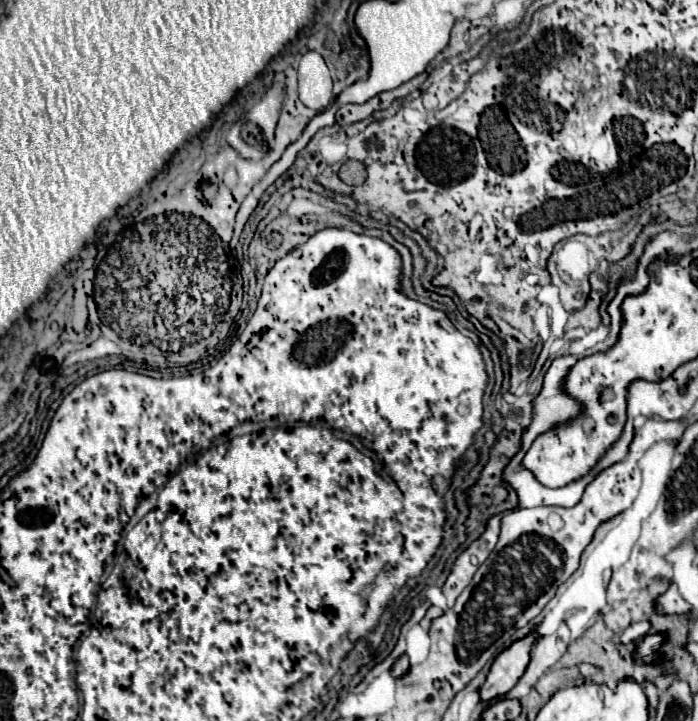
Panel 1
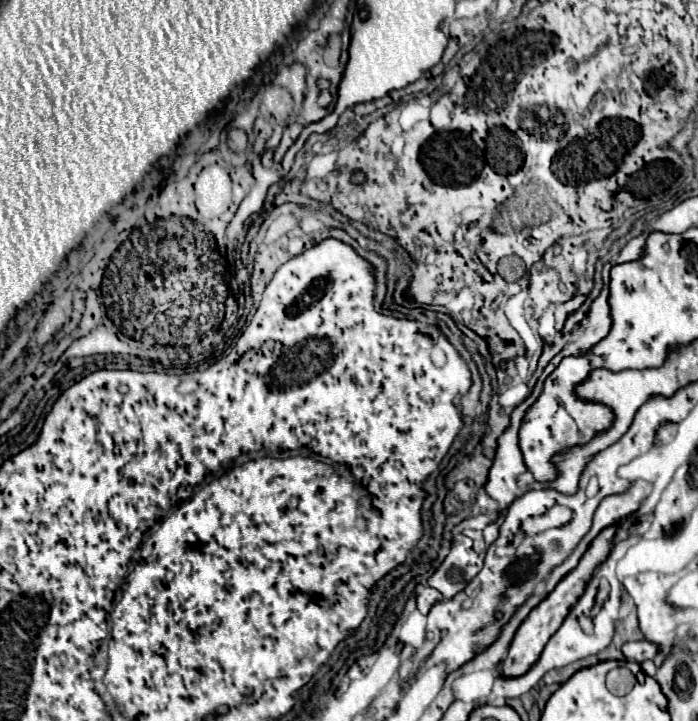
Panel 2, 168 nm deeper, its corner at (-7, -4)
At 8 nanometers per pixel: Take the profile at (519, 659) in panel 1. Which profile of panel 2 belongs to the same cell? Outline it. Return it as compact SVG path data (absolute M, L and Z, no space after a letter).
M606 528L606 532L600 532L600 534L596 536L594 544L590 544L590 552L586 552L586 556L580 560L578 568L574 568L574 572L570 572L570 576L566 576L566 580L562 580L562 584L558 584L556 590L554 590L540 606L536 606L536 608L528 614L528 618L520 624L520 628L518 628L518 632L516 632L516 636L514 636L514 640L512 640L512 644L510 644L510 648L508 648L508 656L506 656L506 658L502 660L502 664L500 664L502 676L506 676L506 678L520 678L520 676L524 676L524 674L532 668L532 664L538 662L538 658L540 658L540 654L542 654L542 650L544 650L544 646L546 646L546 642L548 642L548 640L552 638L552 634L560 628L560 624L562 624L564 618L568 616L570 608L572 608L572 606L576 604L576 600L582 596L582 592L584 592L584 588L586 588L586 584L588 584L592 572L606 560L608 552L610 552L610 548L612 548L612 538L614 538L616 530L618 530L618 528Z

